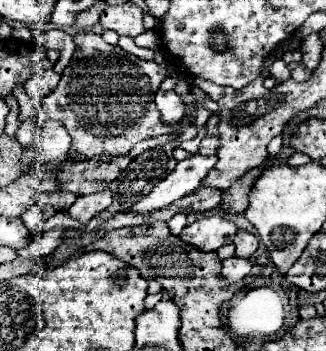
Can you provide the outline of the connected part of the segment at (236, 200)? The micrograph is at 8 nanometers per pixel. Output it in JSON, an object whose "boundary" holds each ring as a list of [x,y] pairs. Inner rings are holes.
{"boundary":[[[260,165],[260,169],[252,169],[248,173],[244,173],[244,177],[240,177],[240,181],[236,181],[236,185],[232,185],[230,189],[224,191],[222,195],[222,209],[232,211],[232,213],[242,213],[248,207],[248,197],[252,191],[252,183],[256,179],[260,179],[260,173],[264,173],[264,165]]]}

